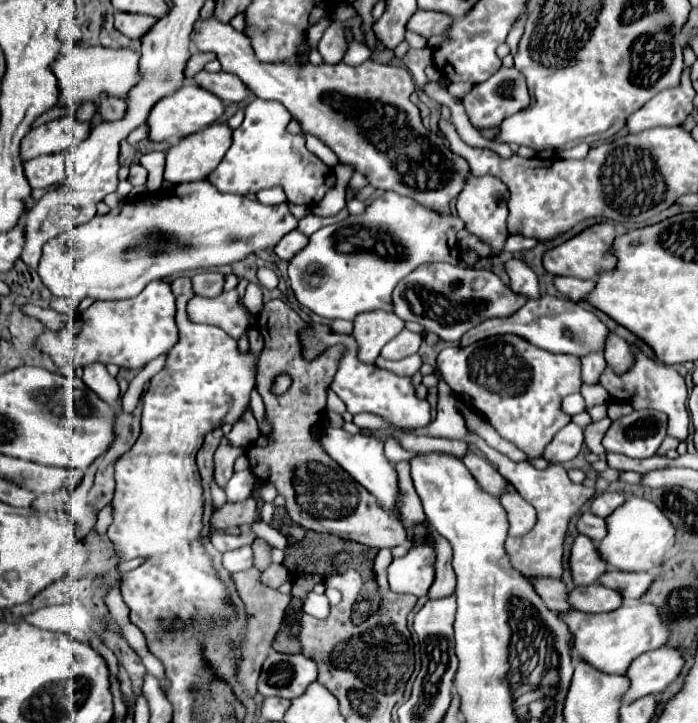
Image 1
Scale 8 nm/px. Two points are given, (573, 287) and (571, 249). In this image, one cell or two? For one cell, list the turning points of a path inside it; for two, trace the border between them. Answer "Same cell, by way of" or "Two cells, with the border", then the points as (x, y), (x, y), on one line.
Two cells, with the border (553, 277), (571, 276), (581, 278), (581, 280), (595, 280)

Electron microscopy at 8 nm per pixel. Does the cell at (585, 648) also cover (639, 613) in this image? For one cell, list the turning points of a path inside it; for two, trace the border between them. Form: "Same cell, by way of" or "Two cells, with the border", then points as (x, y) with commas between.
Same cell, by way of (621, 647)

